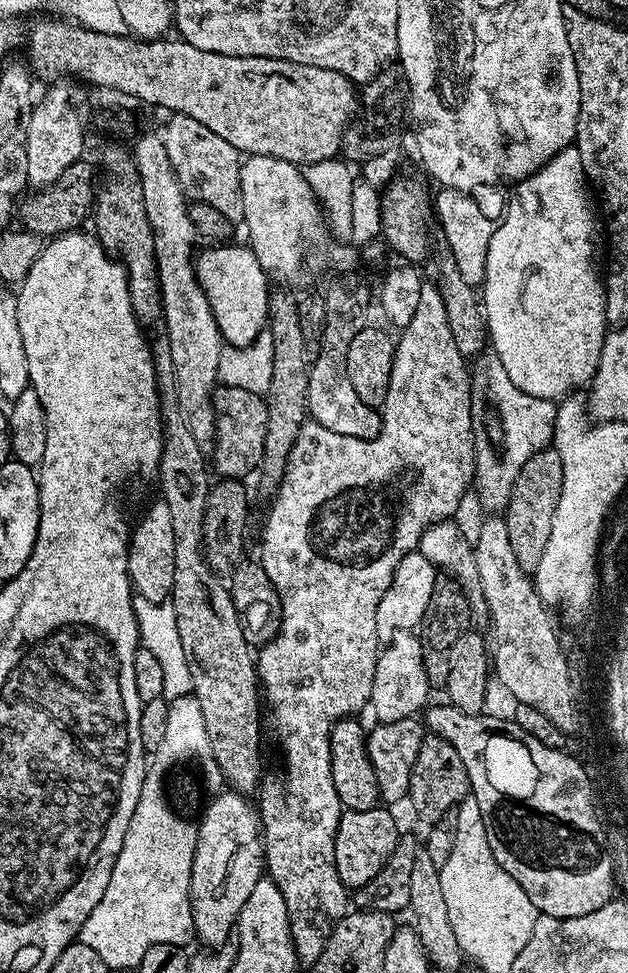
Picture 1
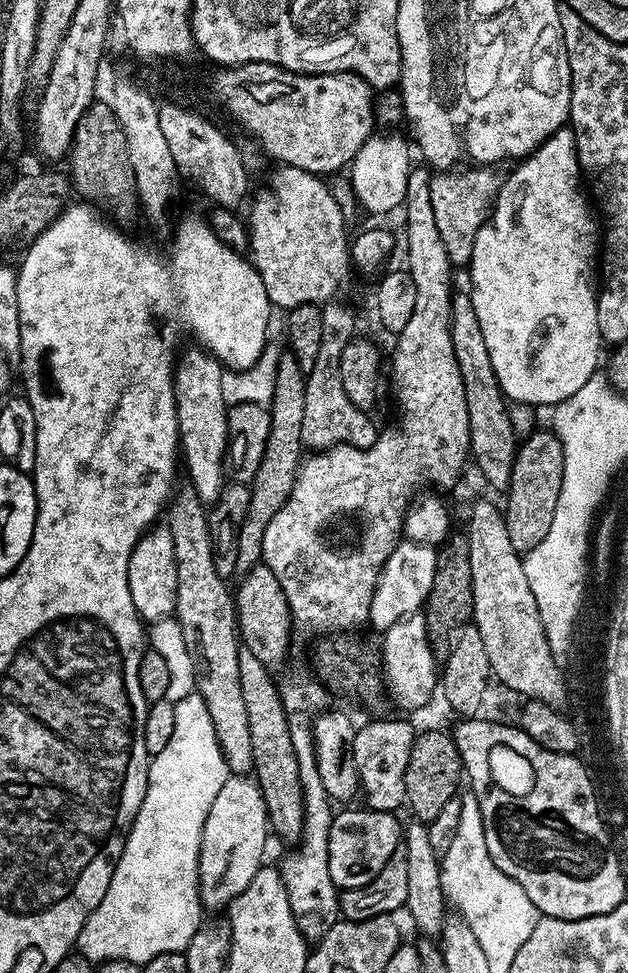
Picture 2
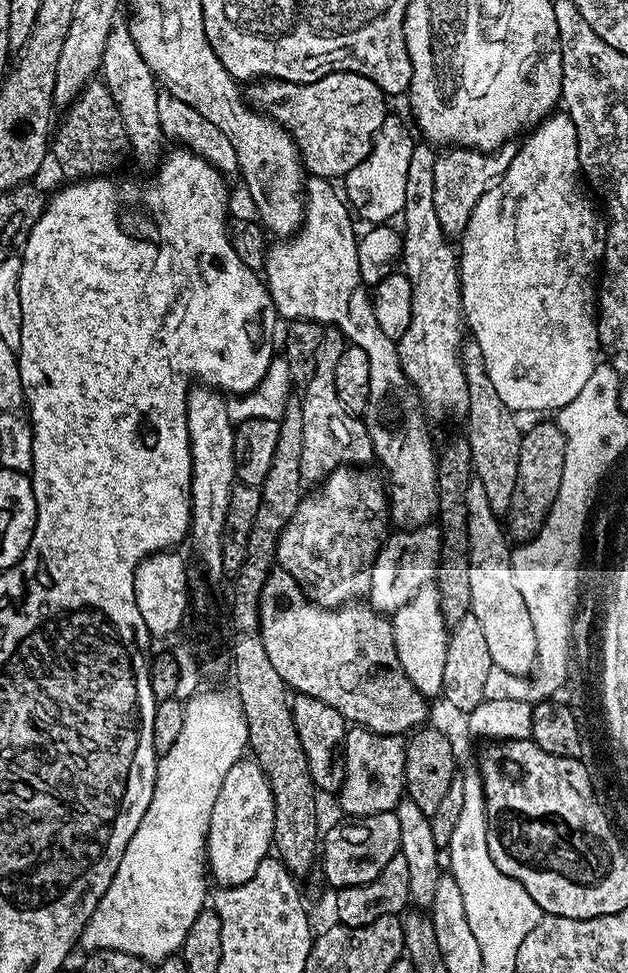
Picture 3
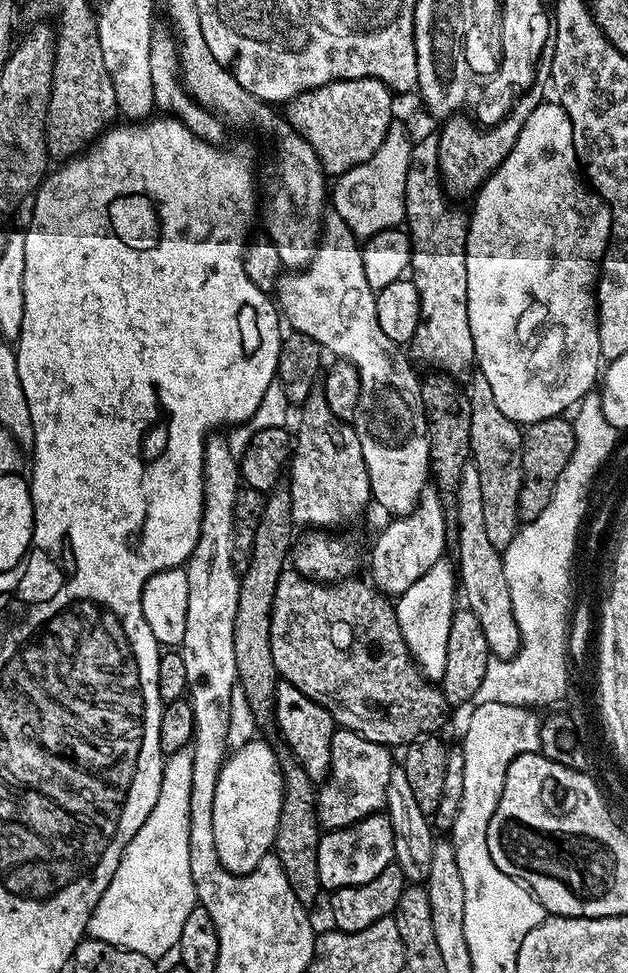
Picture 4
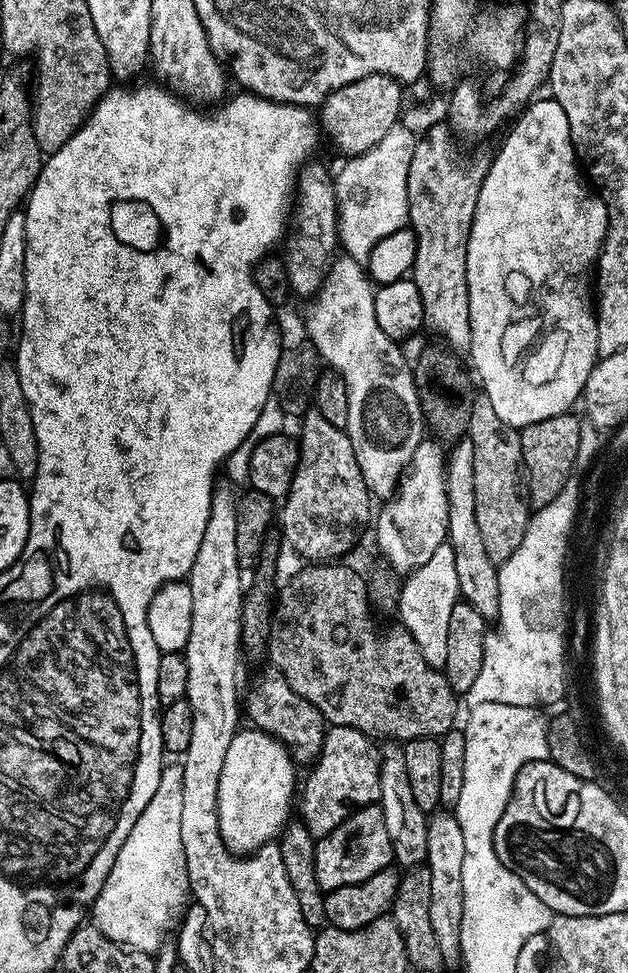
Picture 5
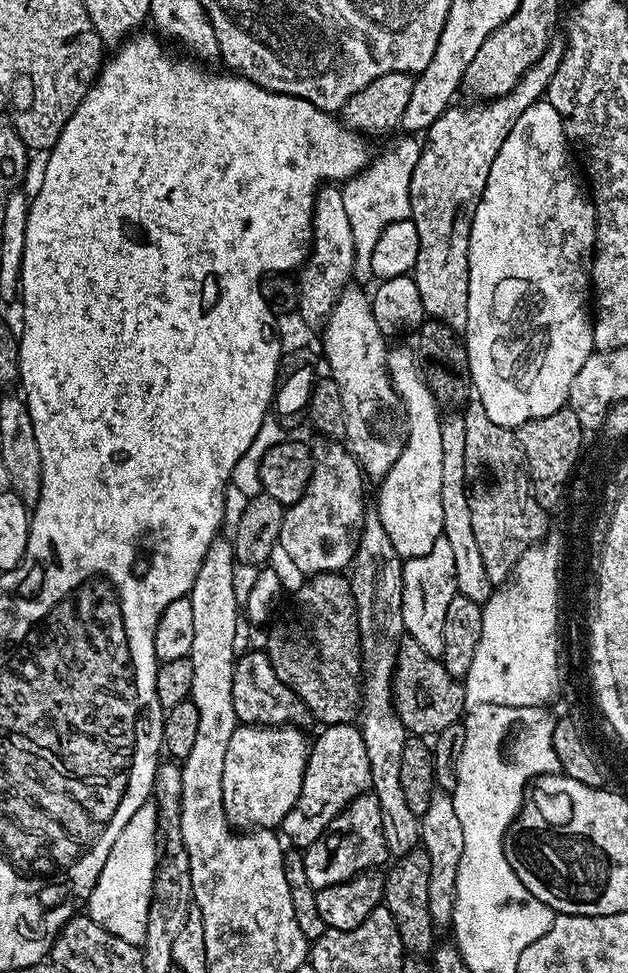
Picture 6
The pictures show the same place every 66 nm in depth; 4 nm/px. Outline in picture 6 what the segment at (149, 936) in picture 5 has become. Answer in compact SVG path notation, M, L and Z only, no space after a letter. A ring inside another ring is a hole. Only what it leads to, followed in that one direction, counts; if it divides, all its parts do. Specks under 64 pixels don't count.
M149 802L134 810L134 818L126 822L126 830L118 834L118 842L114 842L106 858L106 866L102 866L102 874L98 874L94 890L86 901L86 912L92 921L110 930L110 934L122 938L122 942L140 946L146 938L147 920L155 890L157 859L157 806Z

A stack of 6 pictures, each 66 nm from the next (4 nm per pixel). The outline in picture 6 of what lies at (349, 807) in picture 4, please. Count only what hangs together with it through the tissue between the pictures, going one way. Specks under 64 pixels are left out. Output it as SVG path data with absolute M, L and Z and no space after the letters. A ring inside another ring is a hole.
M352 722L329 724L323 731L317 740L311 741L298 802L290 810L290 814L286 814L282 825L286 840L288 835L287 843L296 850L306 849L318 842L326 826L330 826L330 822L334 822L334 818L342 814L344 807L372 787L370 758L366 758L366 742L362 742L359 727Z

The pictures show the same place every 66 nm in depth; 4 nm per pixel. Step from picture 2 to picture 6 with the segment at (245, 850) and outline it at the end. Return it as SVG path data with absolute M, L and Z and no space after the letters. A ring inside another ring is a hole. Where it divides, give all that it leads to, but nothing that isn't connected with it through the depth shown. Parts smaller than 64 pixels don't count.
M238 726L234 734L230 734L230 746L226 746L226 762L222 766L222 806L233 828L272 830L283 825L286 814L290 814L290 810L298 802L302 778L306 774L310 740L304 735L295 726Z

